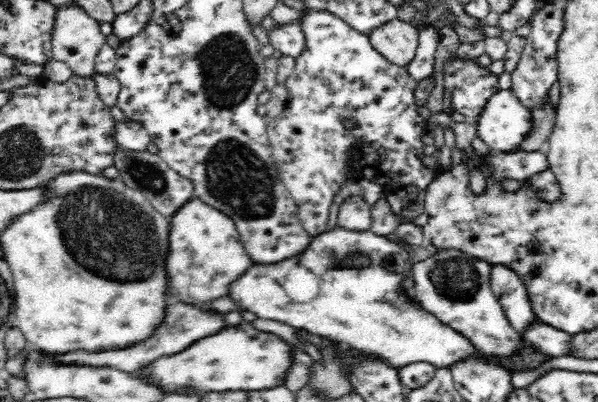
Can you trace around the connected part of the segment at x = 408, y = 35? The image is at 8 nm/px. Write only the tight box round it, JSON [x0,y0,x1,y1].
[367,18,419,66]

